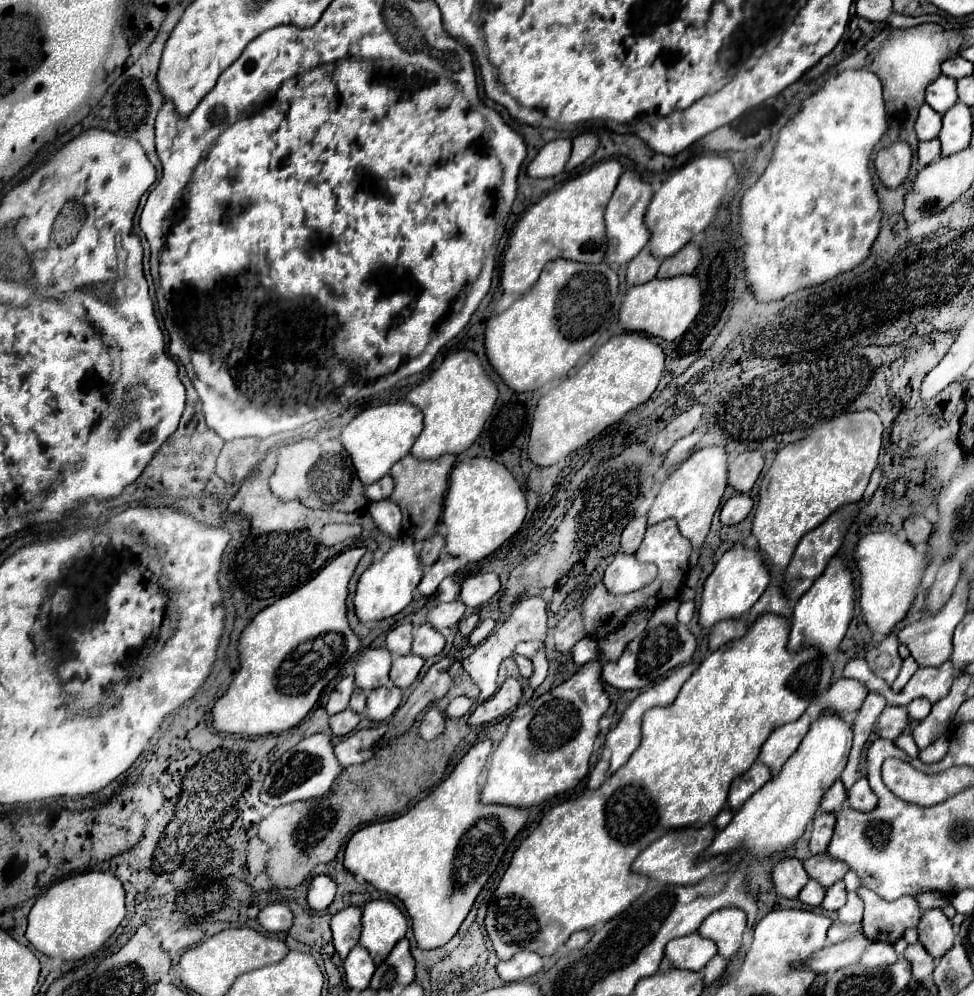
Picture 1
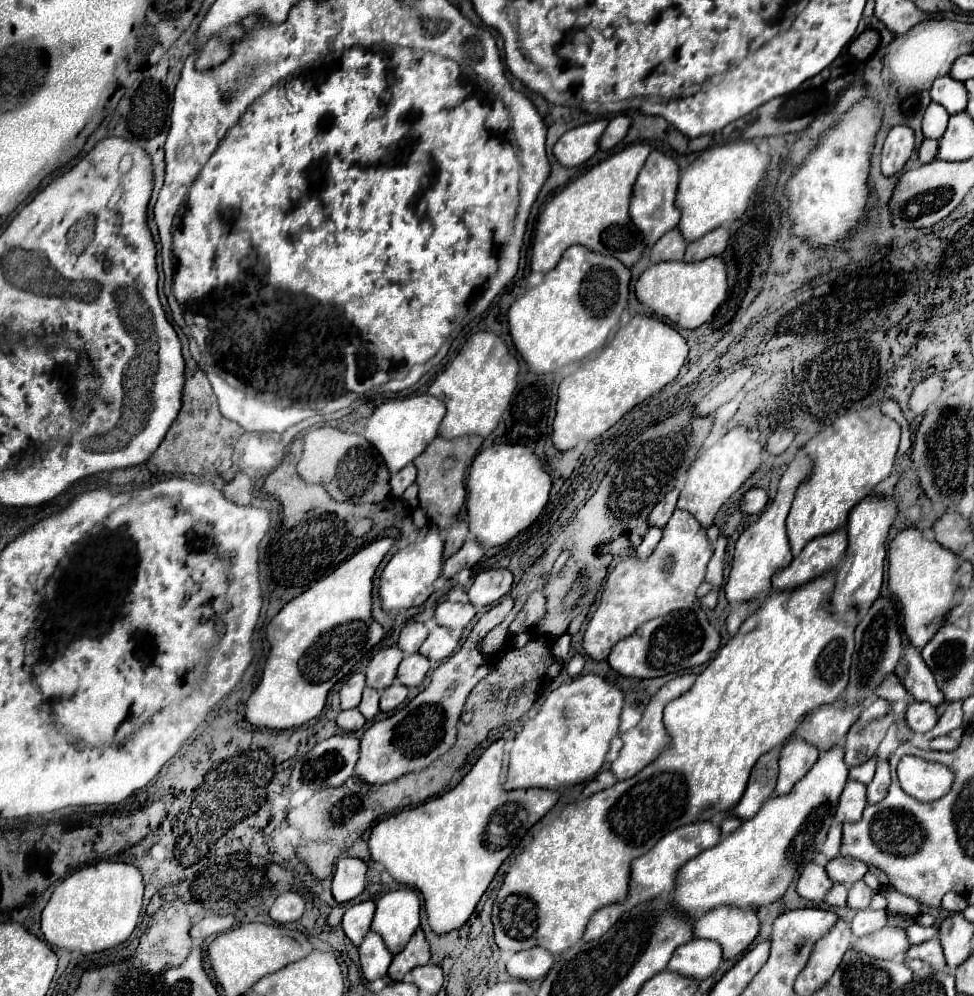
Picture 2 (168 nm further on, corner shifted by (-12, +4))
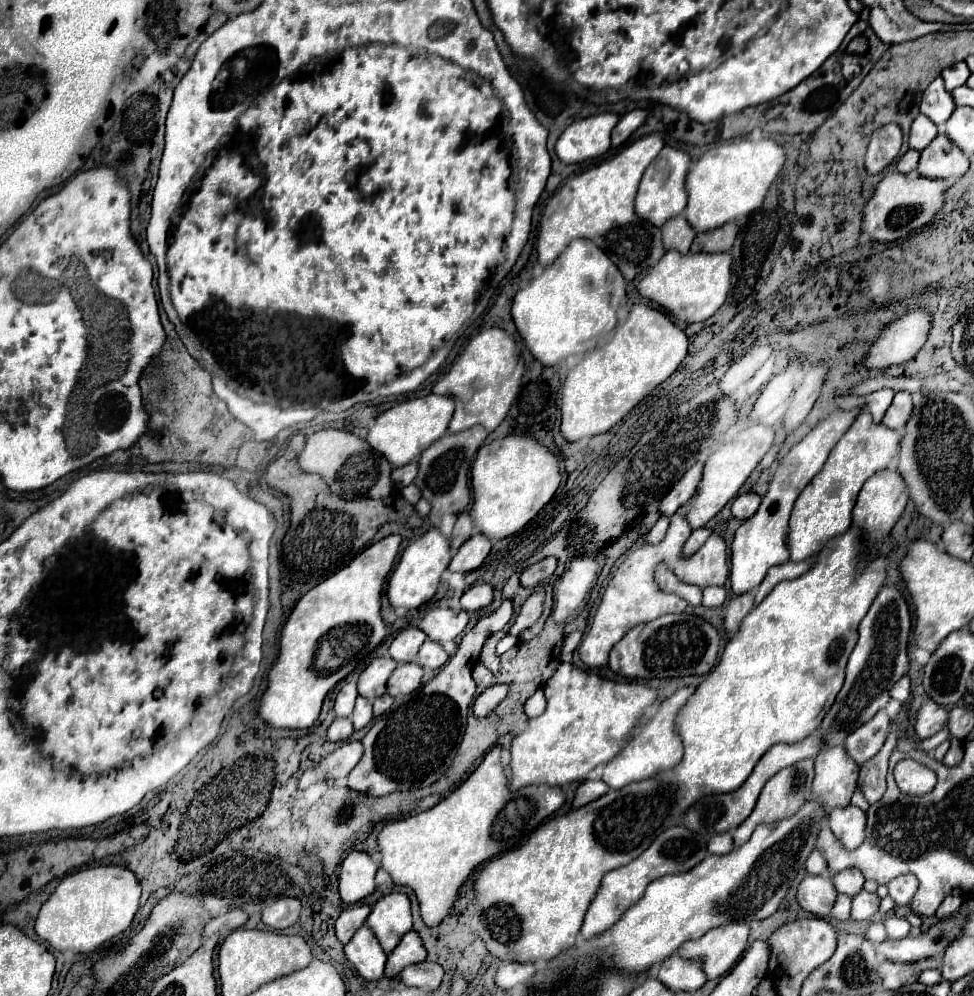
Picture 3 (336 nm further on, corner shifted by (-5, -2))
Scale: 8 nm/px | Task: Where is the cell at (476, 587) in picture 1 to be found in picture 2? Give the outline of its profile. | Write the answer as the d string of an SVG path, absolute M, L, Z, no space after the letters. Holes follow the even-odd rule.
M505 568L497 570L483 570L477 574L473 586L469 588L467 596L473 606L489 606L497 600L501 600L513 584L513 574Z

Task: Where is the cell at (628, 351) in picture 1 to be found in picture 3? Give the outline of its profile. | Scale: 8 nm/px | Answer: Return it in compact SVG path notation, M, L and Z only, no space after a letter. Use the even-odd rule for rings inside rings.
M644 304L630 310L628 320L616 328L612 340L598 352L588 354L574 366L562 384L562 424L566 442L578 442L608 432L618 424L644 396L664 382L684 360L688 352L686 334L674 326L668 316Z

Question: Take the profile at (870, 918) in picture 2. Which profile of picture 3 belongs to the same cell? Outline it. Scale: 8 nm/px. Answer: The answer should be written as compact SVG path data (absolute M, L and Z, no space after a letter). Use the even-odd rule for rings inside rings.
M872 922L872 924L866 928L866 932L864 932L864 938L868 938L868 940L870 940L870 942L874 942L874 944L882 942L882 940L886 938L884 924L882 924L882 922Z

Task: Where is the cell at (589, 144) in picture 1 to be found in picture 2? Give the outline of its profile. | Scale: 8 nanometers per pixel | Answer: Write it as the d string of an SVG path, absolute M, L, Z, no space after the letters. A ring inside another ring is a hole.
M617 116L617 118L613 118L609 122L609 128L605 130L605 134L601 136L599 146L603 150L613 148L617 142L621 142L625 138L625 134L629 132L629 126L631 126L631 118L629 116Z

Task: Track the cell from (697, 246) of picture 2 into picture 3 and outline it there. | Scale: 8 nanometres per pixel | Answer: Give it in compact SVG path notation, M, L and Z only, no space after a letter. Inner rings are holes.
M724 224L722 228L716 228L716 230L710 230L710 232L702 232L694 238L692 246L690 246L690 252L692 254L698 254L698 252L728 252L730 246L734 244L734 238L736 238L736 224Z

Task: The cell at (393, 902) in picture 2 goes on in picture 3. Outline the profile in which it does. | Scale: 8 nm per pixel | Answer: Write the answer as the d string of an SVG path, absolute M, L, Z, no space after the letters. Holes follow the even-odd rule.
M388 894L378 900L366 918L366 924L378 938L382 950L390 954L400 938L412 928L412 914L410 914L410 900L406 894Z

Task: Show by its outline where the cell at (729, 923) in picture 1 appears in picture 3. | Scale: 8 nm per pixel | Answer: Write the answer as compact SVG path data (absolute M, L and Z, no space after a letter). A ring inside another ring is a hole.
M726 924L708 930L696 940L686 940L678 952L686 958L704 956L708 980L724 976L742 956L748 944L748 924Z

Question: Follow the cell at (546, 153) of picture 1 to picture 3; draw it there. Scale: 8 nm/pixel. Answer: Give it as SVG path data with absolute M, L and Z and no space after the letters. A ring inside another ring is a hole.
M596 114L570 124L556 140L556 156L564 164L576 164L602 156L610 148L610 130L616 122L616 114Z

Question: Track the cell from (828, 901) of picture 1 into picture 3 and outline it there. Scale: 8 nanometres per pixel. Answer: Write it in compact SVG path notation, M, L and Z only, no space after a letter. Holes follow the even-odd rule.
M866 890L858 892L852 898L852 918L854 920L870 920L878 912L880 898L876 894L870 894Z

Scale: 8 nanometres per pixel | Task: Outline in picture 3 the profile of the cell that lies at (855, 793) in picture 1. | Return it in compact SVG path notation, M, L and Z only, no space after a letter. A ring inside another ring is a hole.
M896 728L890 730L884 746L880 748L880 752L870 758L862 768L860 768L860 778L858 778L858 784L866 796L866 800L870 804L878 802L886 790L886 770L888 770L888 758L896 746L896 738L898 738L898 732Z

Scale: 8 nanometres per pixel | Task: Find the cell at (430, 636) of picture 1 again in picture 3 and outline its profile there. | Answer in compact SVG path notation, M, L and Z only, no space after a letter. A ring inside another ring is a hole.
M426 640L426 642L422 644L422 650L418 652L418 664L420 664L420 666L438 670L438 668L442 668L446 662L448 662L448 654L444 652L444 648L442 648L440 642Z

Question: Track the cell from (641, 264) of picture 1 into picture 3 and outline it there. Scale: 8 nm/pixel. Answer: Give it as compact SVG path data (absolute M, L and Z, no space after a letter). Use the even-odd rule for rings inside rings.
M674 216L670 222L662 226L662 242L664 250L678 250L680 254L688 254L688 248L694 240L696 232L690 228L684 216Z

